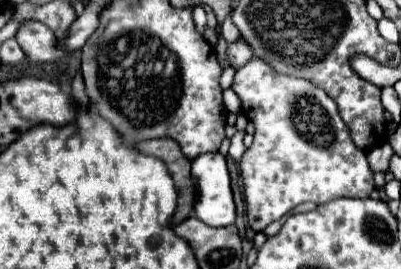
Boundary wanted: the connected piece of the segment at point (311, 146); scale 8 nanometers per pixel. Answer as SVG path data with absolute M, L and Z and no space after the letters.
M252 58L236 70L232 90L242 102L242 114L252 120L256 132L252 146L240 160L244 194L248 204L248 226L254 232L264 230L270 222L282 218L302 202L324 204L334 198L368 198L374 190L374 176L370 172L366 152L356 148L350 130L338 114L336 102L316 84L304 78L280 74L262 58Z

